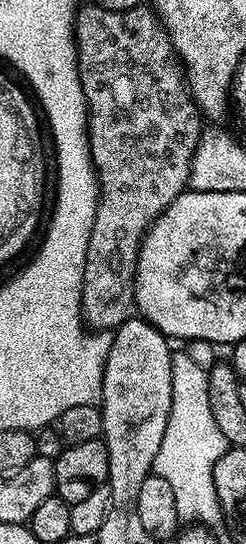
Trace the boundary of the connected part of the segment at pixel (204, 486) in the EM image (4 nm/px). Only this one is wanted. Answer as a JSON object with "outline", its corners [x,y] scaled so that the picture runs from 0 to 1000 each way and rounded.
{"outline":[[[764,647],[699,649],[695,682],[703,743],[671,787],[671,809],[654,809],[654,824],[638,824],[622,868],[703,897],[703,912],[720,912],[720,941],[748,961],[874,971],[907,960],[907,938],[882,919],[866,864],[931,816],[915,801],[898,801],[882,772],[866,772],[866,750],[850,750],[841,682]]]}

